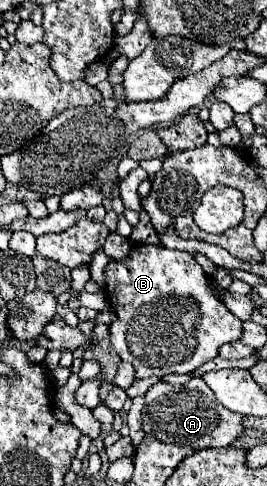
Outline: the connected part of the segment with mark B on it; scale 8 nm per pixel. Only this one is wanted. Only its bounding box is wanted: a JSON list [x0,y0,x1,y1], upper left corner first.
[104,245,242,377]

